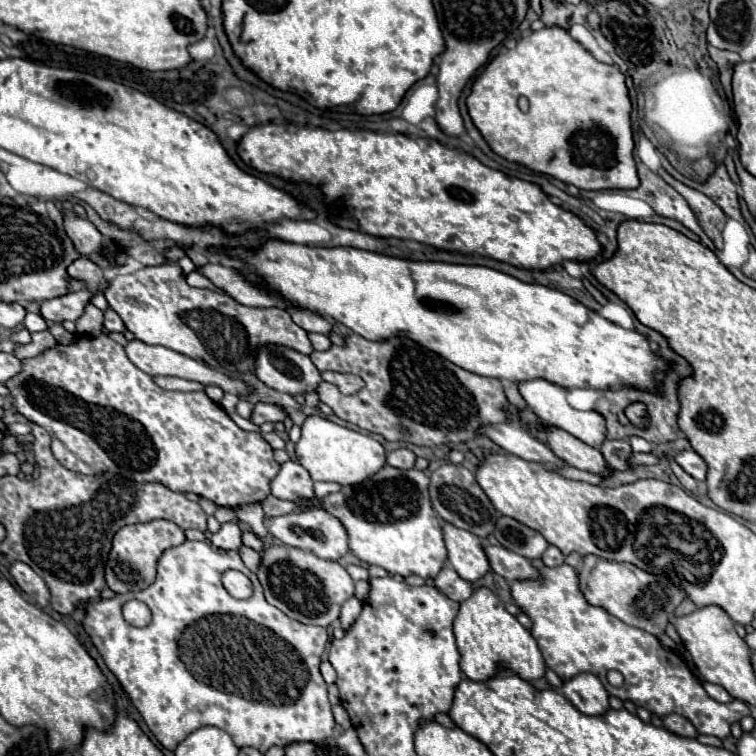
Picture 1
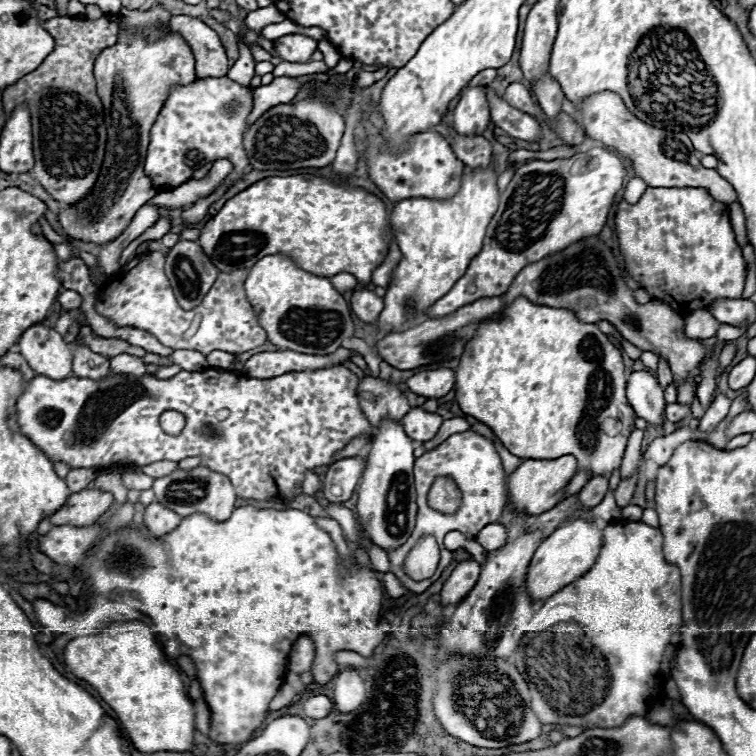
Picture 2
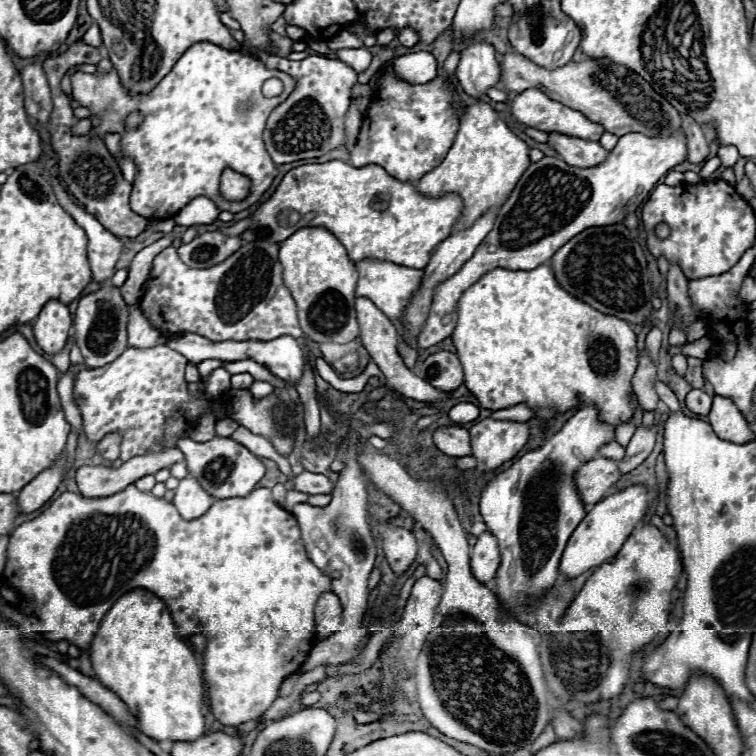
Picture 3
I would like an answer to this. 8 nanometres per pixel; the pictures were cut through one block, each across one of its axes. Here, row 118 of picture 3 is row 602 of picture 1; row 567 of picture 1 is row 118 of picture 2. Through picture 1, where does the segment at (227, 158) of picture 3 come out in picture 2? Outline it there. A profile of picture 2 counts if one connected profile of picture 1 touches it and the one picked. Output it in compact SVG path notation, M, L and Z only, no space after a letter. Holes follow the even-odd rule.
M222 76L222 78L200 78L188 86L176 86L168 94L168 100L166 100L164 108L160 110L158 120L154 122L152 132L150 132L150 146L148 146L144 170L152 178L154 188L158 192L166 192L166 190L176 188L176 186L190 180L192 172L196 170L196 164L192 162L194 156L186 156L190 150L196 150L198 158L202 158L204 162L214 162L218 158L230 158L230 162L234 164L232 182L238 182L248 170L248 158L246 158L246 150L242 146L242 136L246 132L246 114L250 114L250 106L252 106L250 88L236 84L234 80L230 80L226 76ZM230 104L234 104L232 112L228 112Z

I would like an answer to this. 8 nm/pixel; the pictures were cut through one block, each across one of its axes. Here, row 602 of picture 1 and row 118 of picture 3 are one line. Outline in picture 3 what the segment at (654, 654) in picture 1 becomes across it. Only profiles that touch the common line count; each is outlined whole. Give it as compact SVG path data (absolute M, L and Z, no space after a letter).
M528 88L512 100L512 116L536 130L570 134L570 138L600 140L604 126L588 120L582 112L550 100L538 88Z

